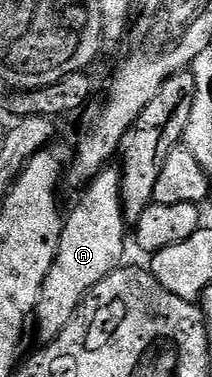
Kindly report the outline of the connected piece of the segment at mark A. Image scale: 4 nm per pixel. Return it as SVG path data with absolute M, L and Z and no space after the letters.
M107 168L101 170L95 178L85 183L82 195L78 203L65 215L62 223L62 235L60 236L60 248L52 268L48 268L48 276L42 285L42 291L38 297L38 309L36 311L36 322L38 318L38 334L42 340L54 338L65 328L68 320L80 308L82 301L108 276L113 270L123 265L122 253L126 250L126 238L128 242L128 227L124 220L122 211L122 172L118 168Z

